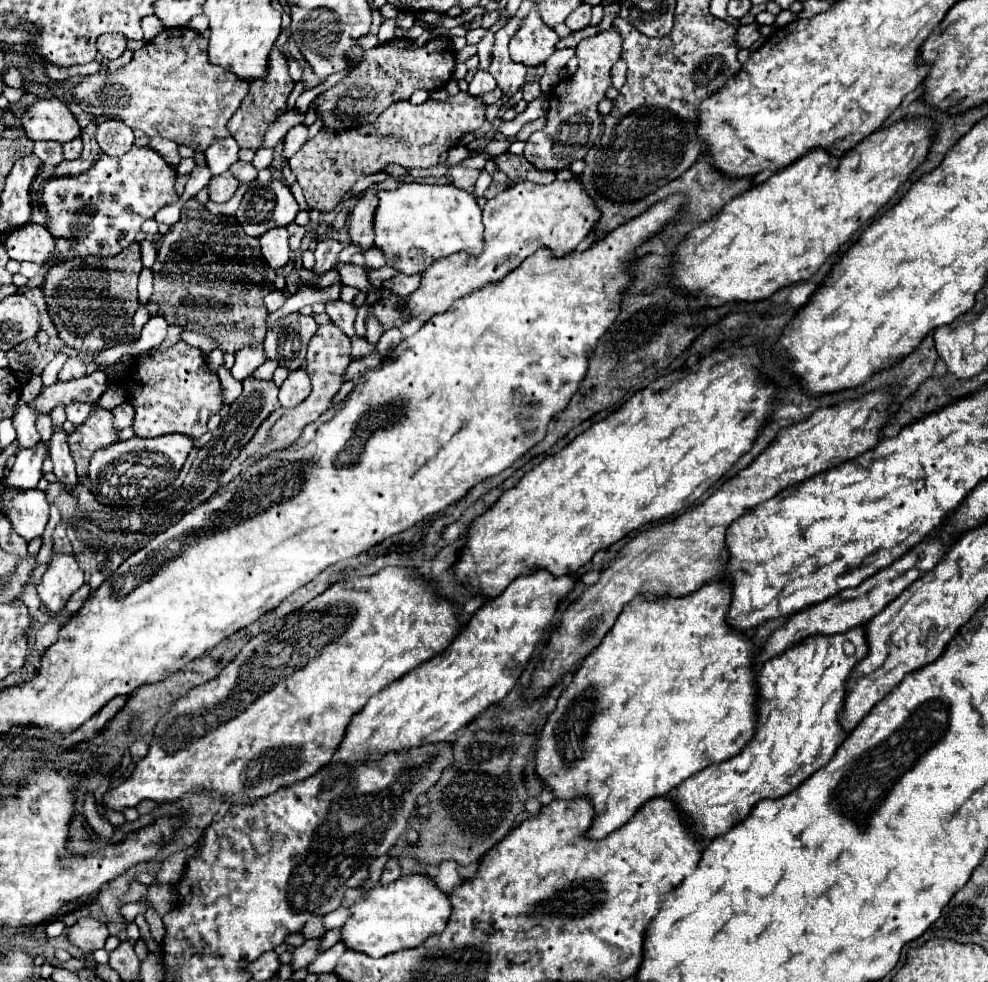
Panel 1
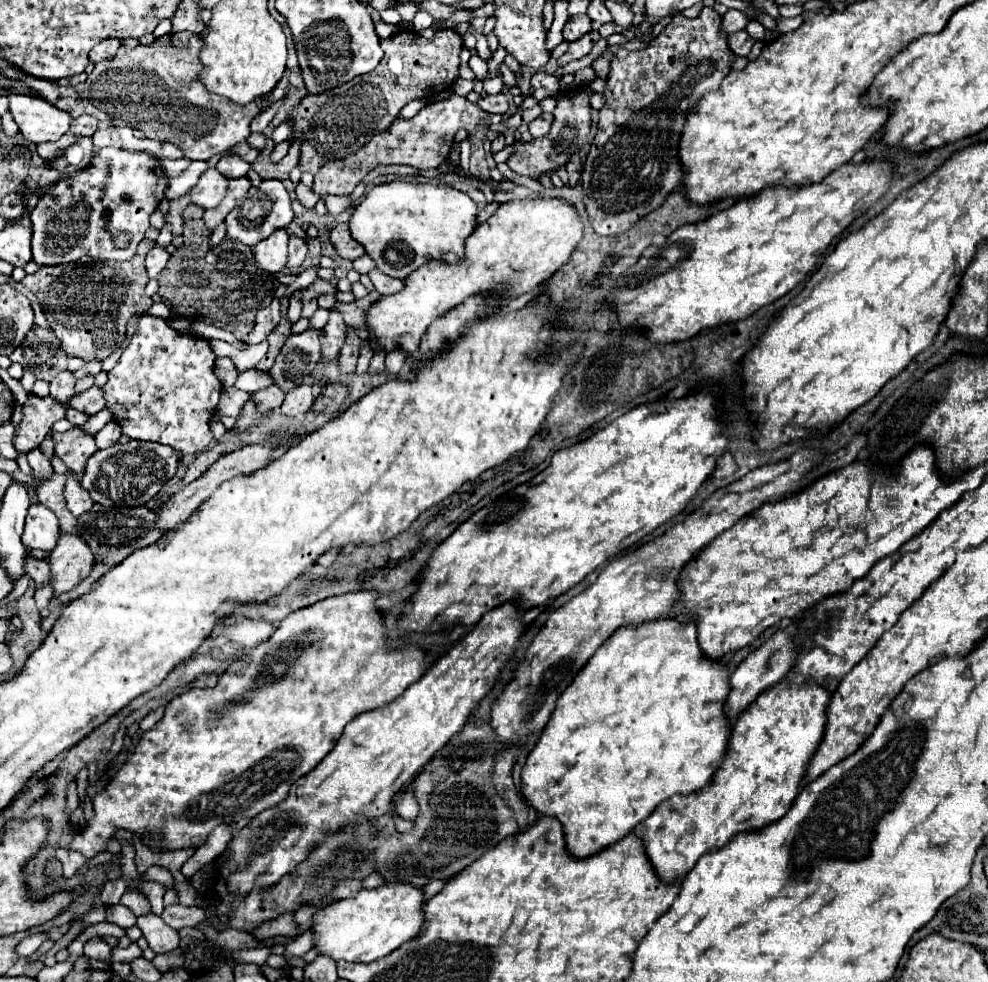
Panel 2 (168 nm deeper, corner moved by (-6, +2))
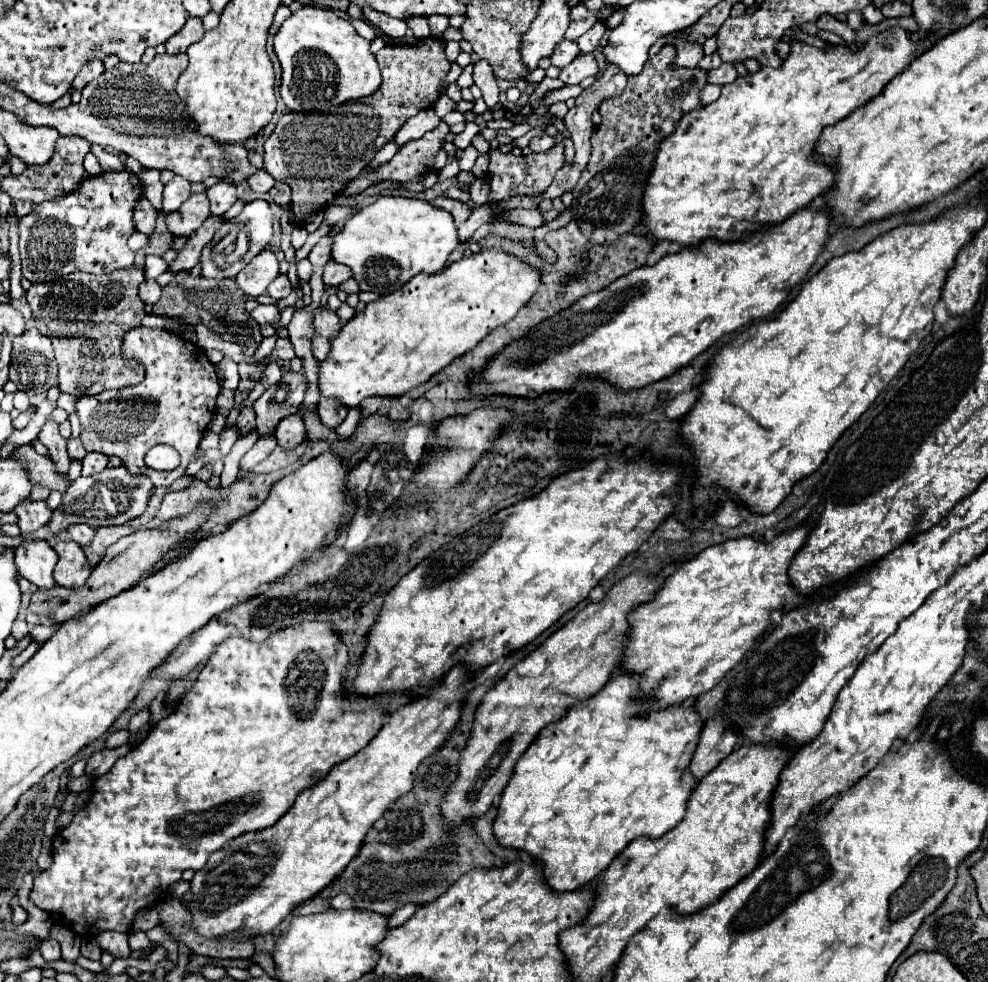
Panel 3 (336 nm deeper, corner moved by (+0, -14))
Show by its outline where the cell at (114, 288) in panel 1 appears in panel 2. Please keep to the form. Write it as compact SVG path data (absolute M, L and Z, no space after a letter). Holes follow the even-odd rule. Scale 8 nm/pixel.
M144 242L144 246L140 244L134 258L128 262L42 266L36 274L30 274L22 280L22 286L32 290L40 300L48 324L66 354L84 360L104 360L120 346L126 336L122 326L124 320L120 322L120 306L124 304L124 294L144 294L148 284L144 254L152 246L154 242Z

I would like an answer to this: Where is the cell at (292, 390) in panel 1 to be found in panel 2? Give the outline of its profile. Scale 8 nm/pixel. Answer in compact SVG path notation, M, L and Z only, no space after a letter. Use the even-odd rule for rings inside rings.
M298 384L298 388L290 390L282 402L282 414L286 416L300 416L300 414L306 414L310 410L314 402L314 388L308 386L308 384Z

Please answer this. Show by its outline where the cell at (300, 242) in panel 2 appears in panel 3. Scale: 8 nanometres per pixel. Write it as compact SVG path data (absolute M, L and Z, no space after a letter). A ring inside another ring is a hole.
M282 274L282 276L278 276L270 286L268 286L268 290L266 290L266 294L270 296L270 298L274 298L274 300L282 300L282 298L286 298L288 294L290 294L290 282L288 282L288 276L286 274Z

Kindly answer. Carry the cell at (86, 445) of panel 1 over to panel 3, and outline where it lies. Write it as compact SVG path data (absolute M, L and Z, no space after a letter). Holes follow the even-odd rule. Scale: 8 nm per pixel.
M20 446L12 452L12 456L18 460L18 464L22 464L28 472L30 484L40 484L46 486L50 490L58 490L58 492L66 492L68 482L66 478L62 478L56 470L52 460L48 460L48 456L40 456L34 452L32 446Z

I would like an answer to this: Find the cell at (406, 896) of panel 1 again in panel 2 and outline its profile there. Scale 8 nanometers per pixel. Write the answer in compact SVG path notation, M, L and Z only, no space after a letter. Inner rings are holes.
M386 884L372 890L360 890L352 898L338 900L326 910L322 910L314 918L314 946L320 954L326 954L334 960L348 960L348 962L374 962L414 936L422 930L424 924L424 892L414 884Z

